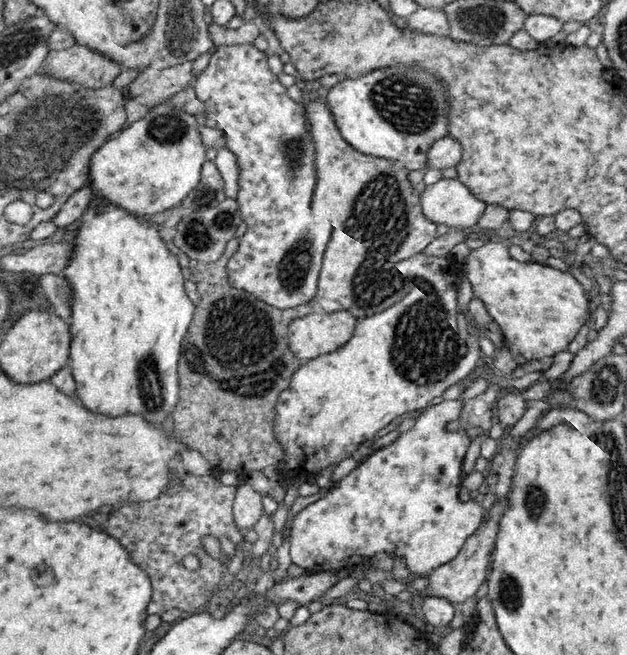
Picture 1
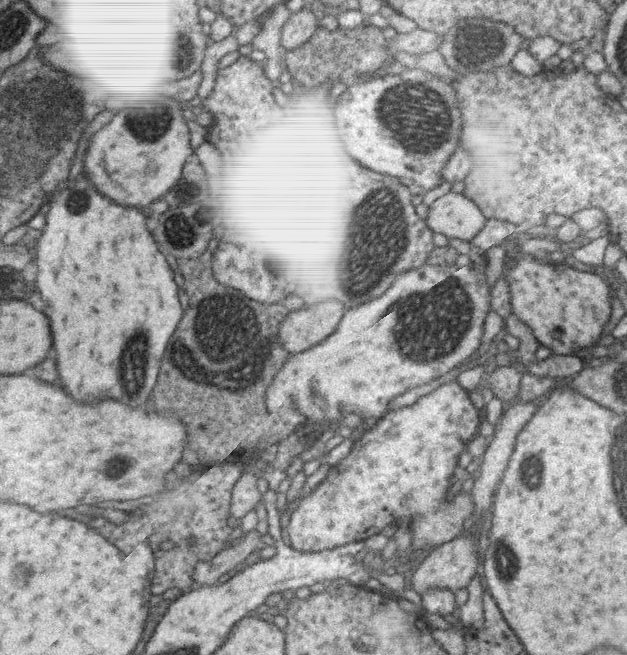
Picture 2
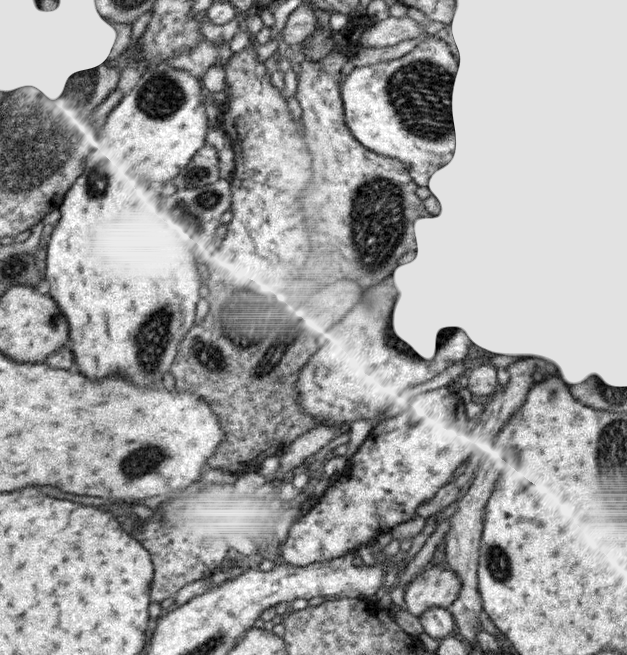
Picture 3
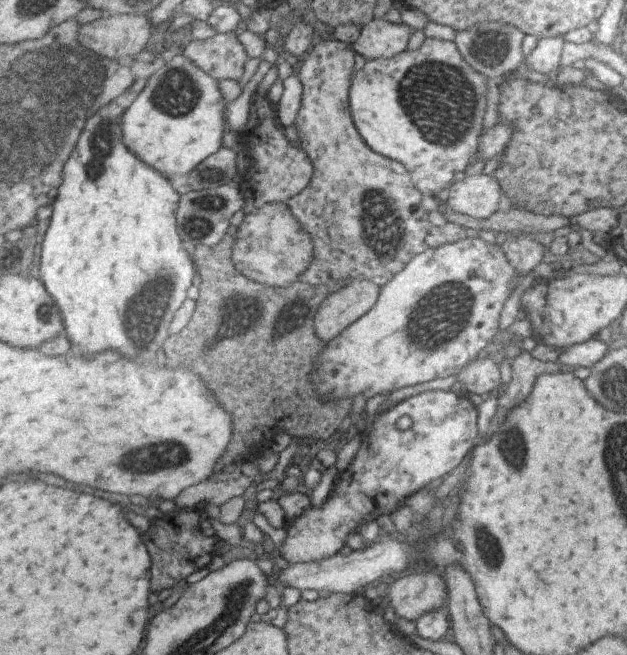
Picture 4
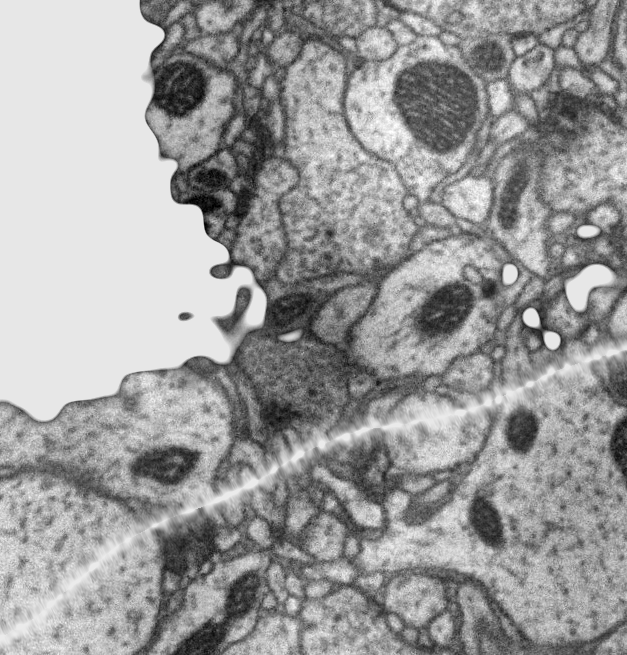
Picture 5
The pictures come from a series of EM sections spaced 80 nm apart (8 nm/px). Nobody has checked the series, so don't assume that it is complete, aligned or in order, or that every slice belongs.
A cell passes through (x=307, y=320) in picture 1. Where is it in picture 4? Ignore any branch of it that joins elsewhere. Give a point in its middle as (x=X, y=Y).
(x=344, y=307)

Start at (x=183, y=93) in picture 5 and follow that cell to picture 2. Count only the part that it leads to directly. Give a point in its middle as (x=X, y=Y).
(x=138, y=158)

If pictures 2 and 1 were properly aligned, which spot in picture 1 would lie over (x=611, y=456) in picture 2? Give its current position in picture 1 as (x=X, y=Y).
(x=611, y=475)

